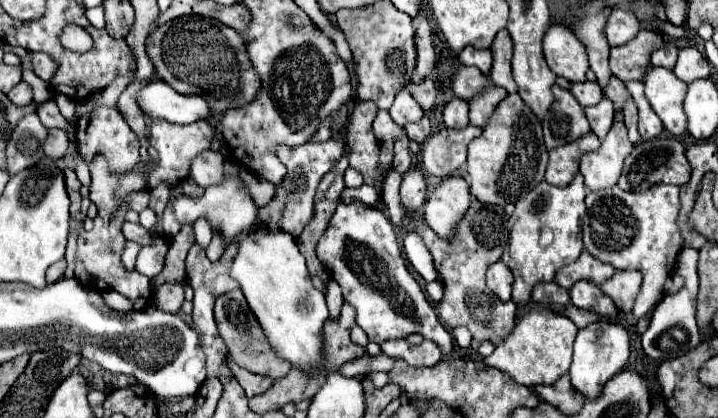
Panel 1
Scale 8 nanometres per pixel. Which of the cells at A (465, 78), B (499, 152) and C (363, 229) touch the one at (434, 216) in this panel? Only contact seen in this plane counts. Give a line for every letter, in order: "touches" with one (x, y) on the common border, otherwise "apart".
A: apart
B: touches (469, 188)
C: apart

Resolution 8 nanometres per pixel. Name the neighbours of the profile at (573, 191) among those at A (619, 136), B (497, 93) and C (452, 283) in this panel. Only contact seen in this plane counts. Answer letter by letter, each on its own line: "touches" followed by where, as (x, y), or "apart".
A: touches (583, 180)
B: apart
C: touches (509, 230)

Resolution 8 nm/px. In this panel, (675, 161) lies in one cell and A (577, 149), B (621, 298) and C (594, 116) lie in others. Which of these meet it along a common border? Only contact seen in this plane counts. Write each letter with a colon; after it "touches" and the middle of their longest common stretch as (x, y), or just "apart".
A: apart
B: apart
C: apart

